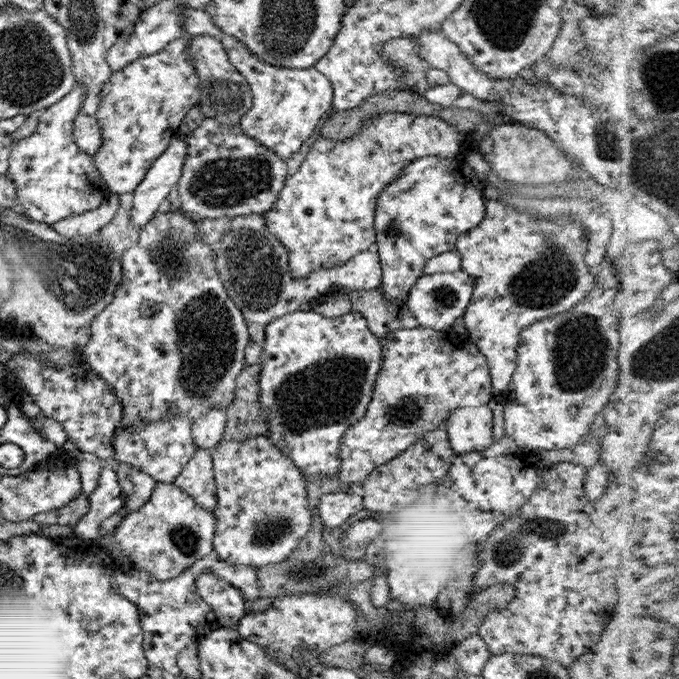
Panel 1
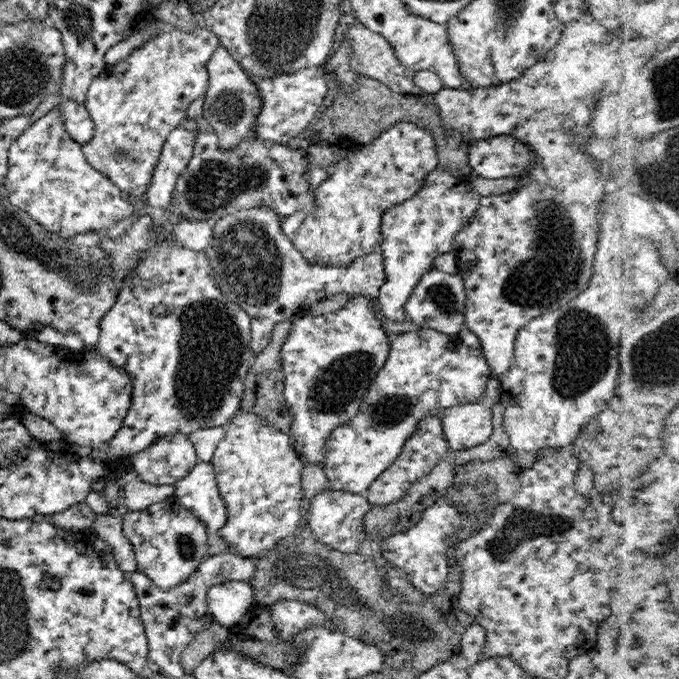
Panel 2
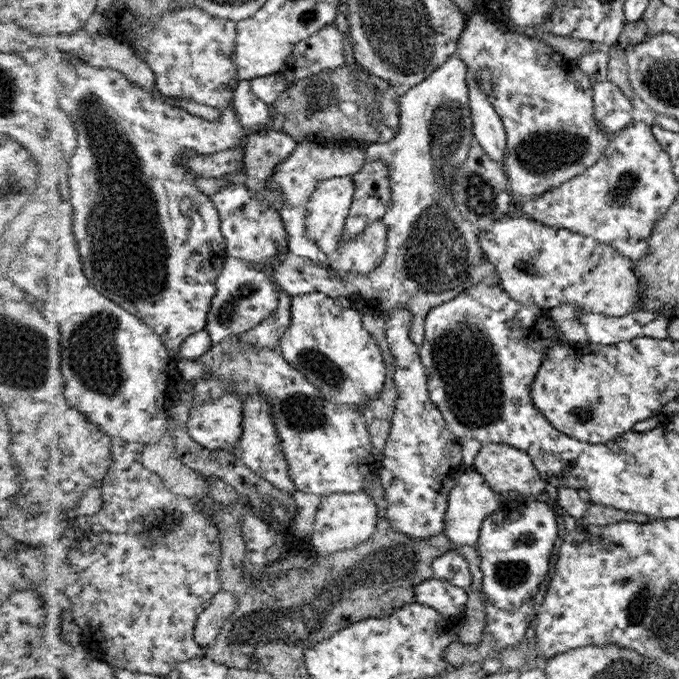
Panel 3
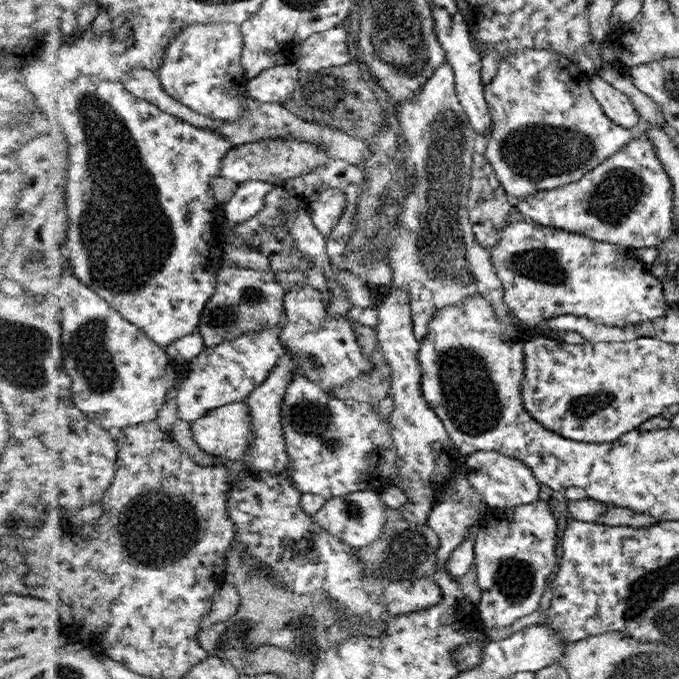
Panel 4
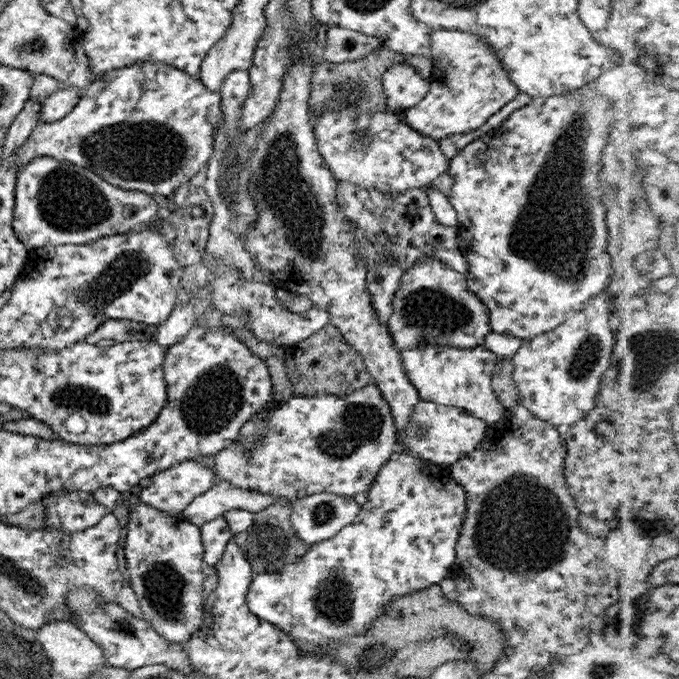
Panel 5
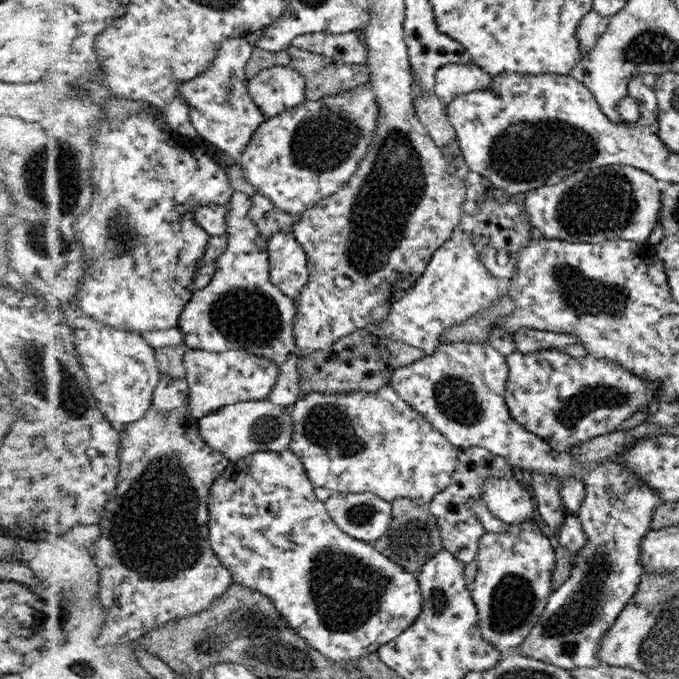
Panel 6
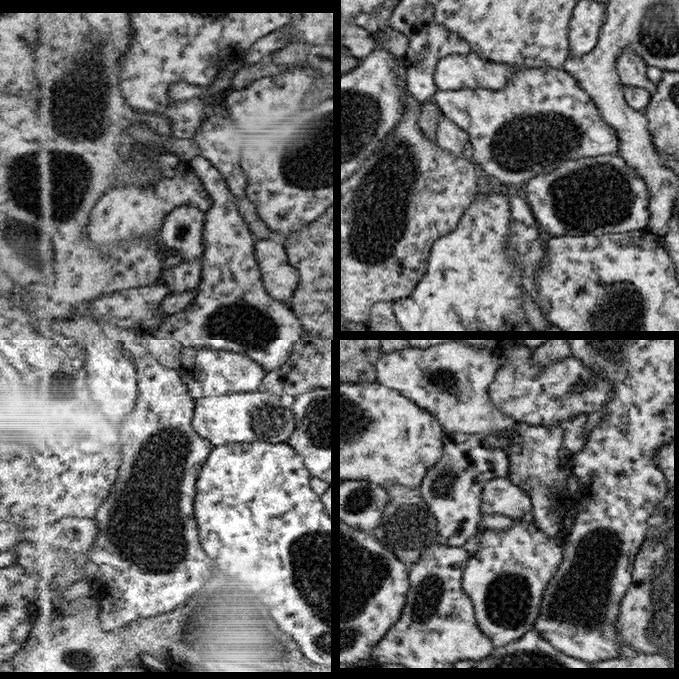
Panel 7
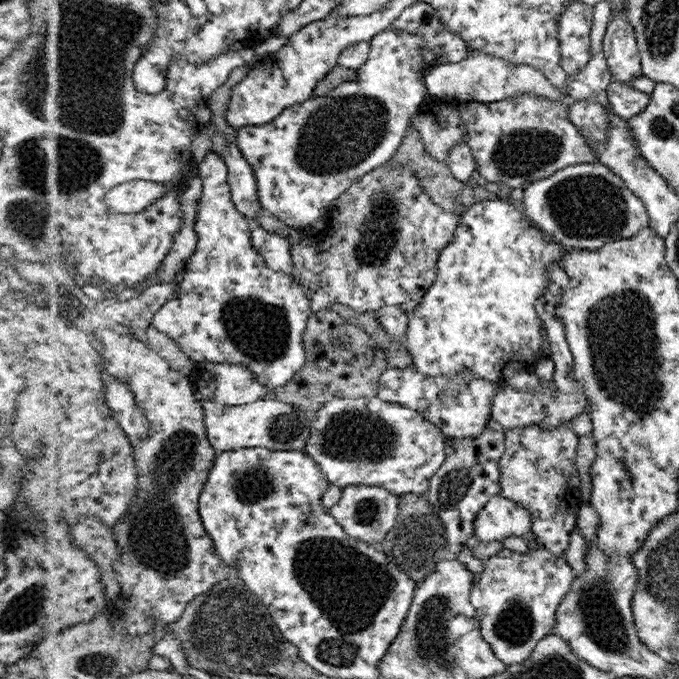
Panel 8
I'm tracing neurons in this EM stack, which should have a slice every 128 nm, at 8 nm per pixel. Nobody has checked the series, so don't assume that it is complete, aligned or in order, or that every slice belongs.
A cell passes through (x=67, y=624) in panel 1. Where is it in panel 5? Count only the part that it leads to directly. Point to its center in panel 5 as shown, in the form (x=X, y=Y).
(x=28, y=573)

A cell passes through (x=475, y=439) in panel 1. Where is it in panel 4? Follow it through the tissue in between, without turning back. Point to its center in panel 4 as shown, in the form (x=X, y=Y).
(x=229, y=431)

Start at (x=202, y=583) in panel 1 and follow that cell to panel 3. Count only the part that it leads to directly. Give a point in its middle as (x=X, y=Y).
(x=450, y=600)

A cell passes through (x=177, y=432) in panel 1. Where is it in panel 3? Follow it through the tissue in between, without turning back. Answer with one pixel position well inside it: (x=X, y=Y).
(x=508, y=471)

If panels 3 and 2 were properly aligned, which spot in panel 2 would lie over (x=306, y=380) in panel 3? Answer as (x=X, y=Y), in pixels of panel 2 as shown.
(x=372, y=380)

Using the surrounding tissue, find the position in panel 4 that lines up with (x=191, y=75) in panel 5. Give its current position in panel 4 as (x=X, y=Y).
(x=487, y=75)

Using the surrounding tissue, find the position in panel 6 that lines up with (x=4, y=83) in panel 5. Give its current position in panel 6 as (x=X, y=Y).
(x=674, y=83)

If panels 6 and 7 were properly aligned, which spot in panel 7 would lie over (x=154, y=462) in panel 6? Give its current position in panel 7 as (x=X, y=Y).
(x=145, y=454)

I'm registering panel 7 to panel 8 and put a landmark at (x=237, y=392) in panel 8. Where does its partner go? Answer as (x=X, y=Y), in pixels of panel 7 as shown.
(x=228, y=384)

